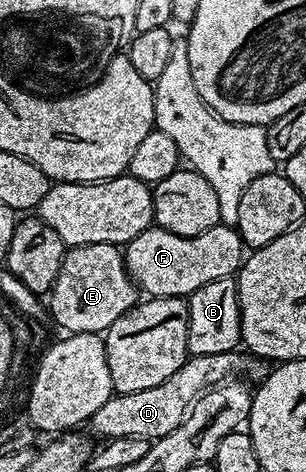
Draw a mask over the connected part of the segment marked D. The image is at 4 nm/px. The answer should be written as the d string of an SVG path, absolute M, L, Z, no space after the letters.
M244 350L189 356L184 365L174 370L170 378L166 378L166 382L158 382L158 386L150 386L150 390L134 390L134 394L113 394L106 406L102 406L102 410L92 415L90 428L93 428L100 438L113 440L129 436L153 442L178 429L184 417L188 415L193 401L209 388L225 383L226 378L243 378L248 382L259 382L269 371L269 361Z

